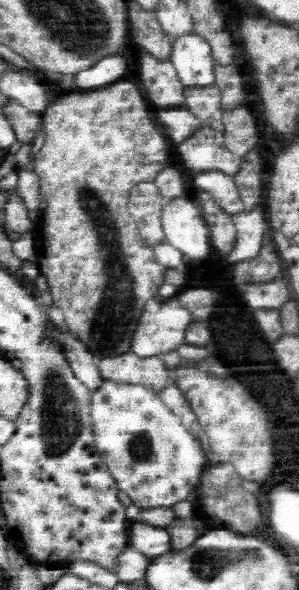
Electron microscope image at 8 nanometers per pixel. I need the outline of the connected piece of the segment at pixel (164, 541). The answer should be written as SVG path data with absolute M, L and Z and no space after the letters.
M134 521L129 532L132 548L153 559L173 550L171 534L165 528Z

